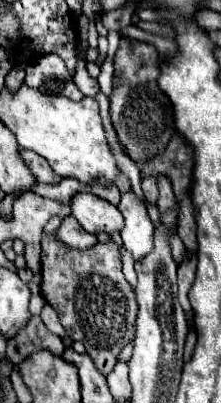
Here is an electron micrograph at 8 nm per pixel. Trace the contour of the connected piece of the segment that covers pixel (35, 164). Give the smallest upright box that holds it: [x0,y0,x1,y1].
[20,149,60,183]

